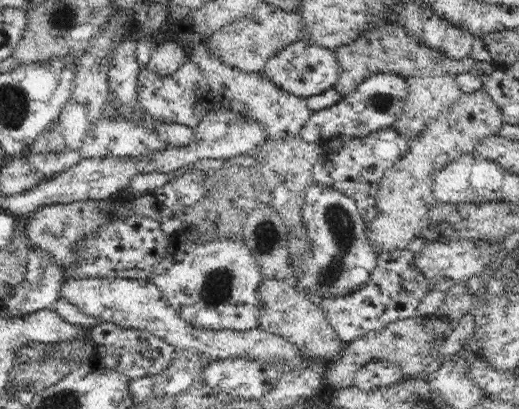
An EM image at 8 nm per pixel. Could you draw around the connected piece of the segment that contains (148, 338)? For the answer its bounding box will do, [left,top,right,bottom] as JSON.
[89,322,175,380]

